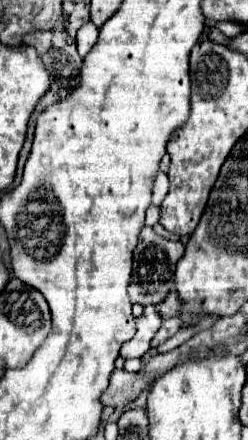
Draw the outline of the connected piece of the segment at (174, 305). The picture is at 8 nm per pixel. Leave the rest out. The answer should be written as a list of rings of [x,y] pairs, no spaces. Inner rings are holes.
[[[169,292],[167,300],[163,300],[163,304],[159,304],[159,314],[163,318],[177,316],[177,314],[181,314],[181,310],[183,310],[183,302],[179,300],[179,296],[175,292]]]

